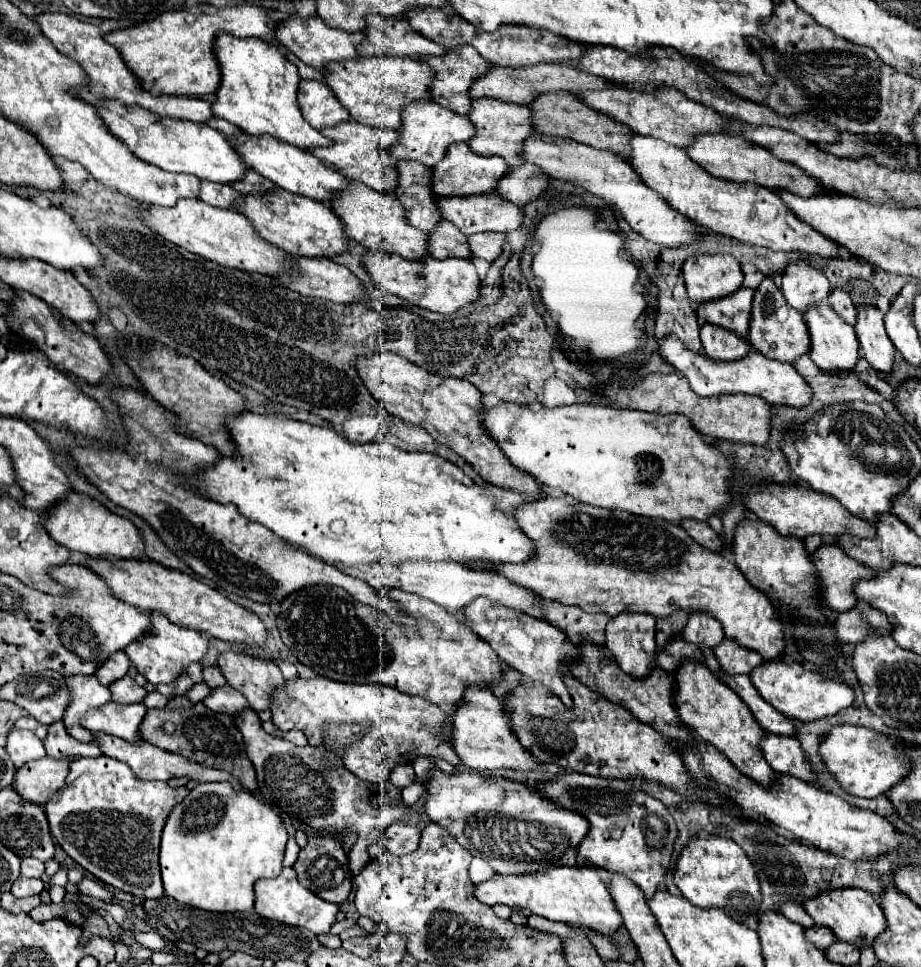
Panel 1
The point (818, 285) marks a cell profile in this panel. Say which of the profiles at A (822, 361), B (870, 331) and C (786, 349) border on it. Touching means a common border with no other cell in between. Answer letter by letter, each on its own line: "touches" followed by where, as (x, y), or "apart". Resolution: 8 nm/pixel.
A: touches (813, 305)
B: apart
C: touches (789, 304)

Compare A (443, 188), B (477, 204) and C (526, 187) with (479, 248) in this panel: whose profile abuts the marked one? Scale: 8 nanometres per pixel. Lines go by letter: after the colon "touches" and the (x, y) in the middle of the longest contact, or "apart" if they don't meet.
A: apart
B: touches (487, 231)
C: apart

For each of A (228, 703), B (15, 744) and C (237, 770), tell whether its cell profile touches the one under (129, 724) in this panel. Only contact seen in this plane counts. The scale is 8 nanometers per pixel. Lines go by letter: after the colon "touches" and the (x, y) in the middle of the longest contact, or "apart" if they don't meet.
A: apart
B: apart
C: touches (141, 725)

